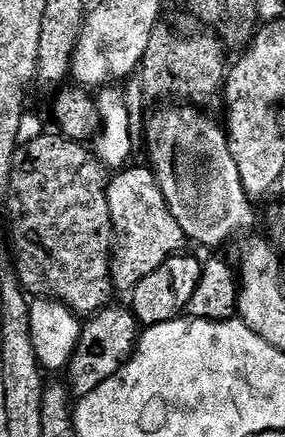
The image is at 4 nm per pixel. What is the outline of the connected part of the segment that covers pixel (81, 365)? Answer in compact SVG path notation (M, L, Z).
M108 306L101 312L94 313L87 324L87 332L82 333L80 342L75 348L75 356L71 359L69 388L76 397L82 398L97 390L106 380L119 375L121 367L131 358L141 338L141 325L135 318L134 311L126 307Z

